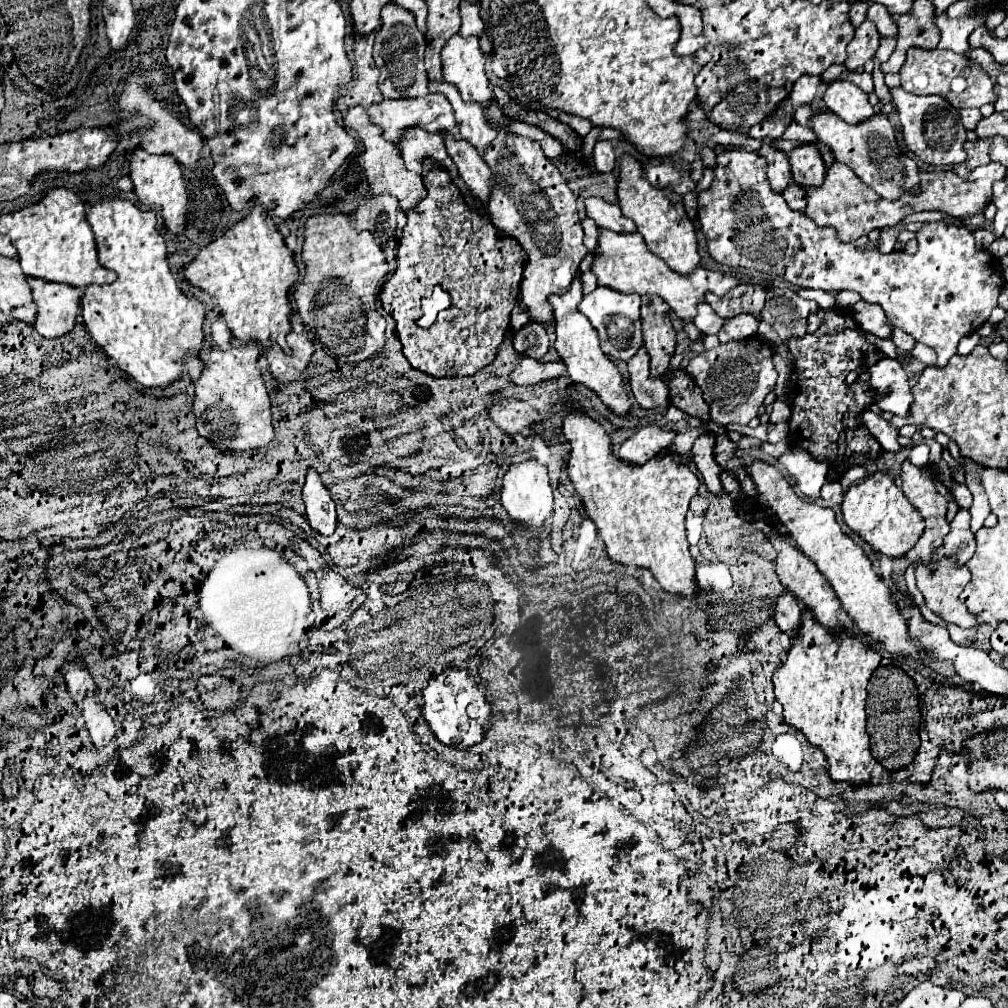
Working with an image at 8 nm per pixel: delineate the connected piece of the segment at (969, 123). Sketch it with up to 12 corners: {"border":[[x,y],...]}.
{"border":[[962,110],[960,118],[966,130],[974,130],[982,114]]}

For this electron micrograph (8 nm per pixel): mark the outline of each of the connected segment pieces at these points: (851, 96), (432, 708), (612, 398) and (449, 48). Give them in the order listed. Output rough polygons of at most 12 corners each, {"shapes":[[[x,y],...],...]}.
{"shapes":[[[846,80],[828,84],[824,102],[848,124],[874,114],[868,94]],[[466,670],[422,690],[422,714],[442,744],[482,740],[490,706]],[[580,276],[548,298],[556,346],[574,382],[624,416],[630,410],[616,364],[578,312]],[[450,36],[440,52],[444,80],[464,100],[494,98],[476,36]]]}

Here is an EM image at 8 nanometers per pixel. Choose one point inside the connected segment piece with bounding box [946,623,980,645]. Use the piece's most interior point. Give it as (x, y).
(958, 635)

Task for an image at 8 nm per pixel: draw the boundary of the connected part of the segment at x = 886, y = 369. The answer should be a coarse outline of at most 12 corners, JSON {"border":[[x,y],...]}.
{"border":[[864,362],[876,408],[908,414],[912,392],[900,362]]}

